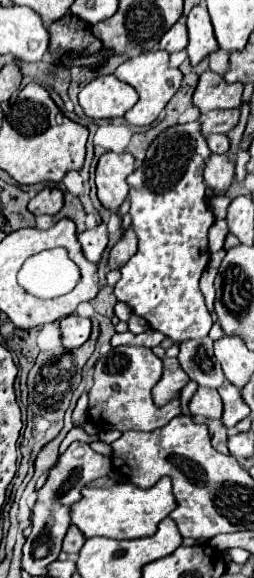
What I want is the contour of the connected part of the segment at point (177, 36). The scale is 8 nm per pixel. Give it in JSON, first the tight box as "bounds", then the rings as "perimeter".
{"bounds":[160,17,188,53],"perimeter":[[[180,17],[176,25],[160,39],[160,49],[166,53],[176,53],[176,51],[182,51],[186,43],[188,43],[188,33],[184,25],[184,17]]]}

